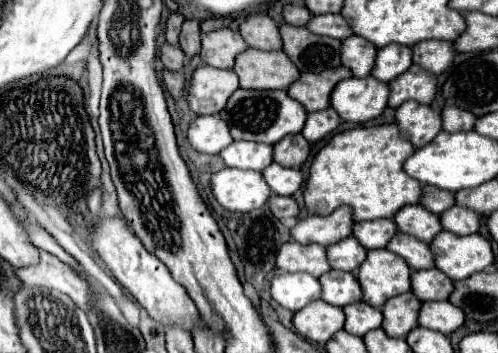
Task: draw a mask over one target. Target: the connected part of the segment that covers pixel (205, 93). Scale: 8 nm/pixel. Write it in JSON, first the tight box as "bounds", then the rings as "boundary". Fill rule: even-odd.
{"bounds":[185,64,239,116],"boundary":[[[203,64],[193,72],[185,98],[191,112],[197,116],[217,114],[237,88],[239,84],[233,70],[219,70]]]}

